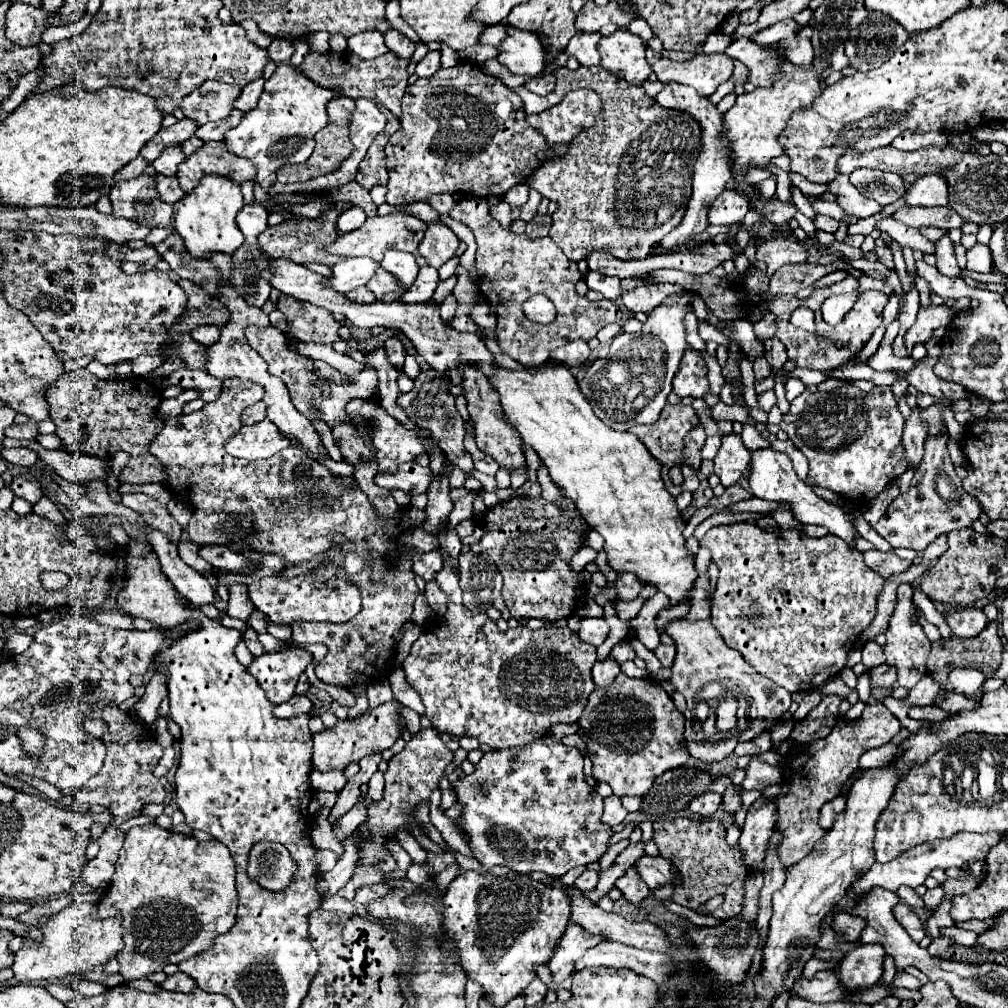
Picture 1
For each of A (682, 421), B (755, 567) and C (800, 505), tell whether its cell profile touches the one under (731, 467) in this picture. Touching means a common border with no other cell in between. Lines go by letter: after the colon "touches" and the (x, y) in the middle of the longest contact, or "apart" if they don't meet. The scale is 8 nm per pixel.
A: apart
B: apart
C: touches (748, 460)

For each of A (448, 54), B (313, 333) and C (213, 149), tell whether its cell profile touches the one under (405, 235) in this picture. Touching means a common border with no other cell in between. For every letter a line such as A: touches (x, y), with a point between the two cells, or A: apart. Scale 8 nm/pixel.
A: apart
B: apart
C: apart

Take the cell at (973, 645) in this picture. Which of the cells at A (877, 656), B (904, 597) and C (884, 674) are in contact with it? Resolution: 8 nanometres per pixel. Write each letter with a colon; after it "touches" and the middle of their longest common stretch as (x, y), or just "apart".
A: apart
B: touches (927, 659)
C: apart

